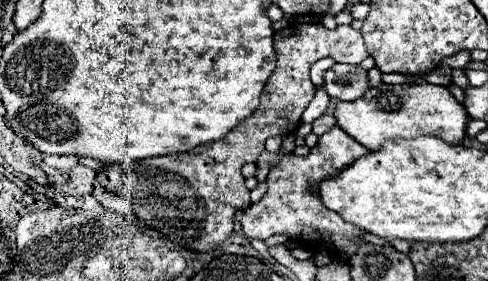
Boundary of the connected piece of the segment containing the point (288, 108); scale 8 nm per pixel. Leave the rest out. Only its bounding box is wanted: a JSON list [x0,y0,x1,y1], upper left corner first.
[97,23,365,253]

